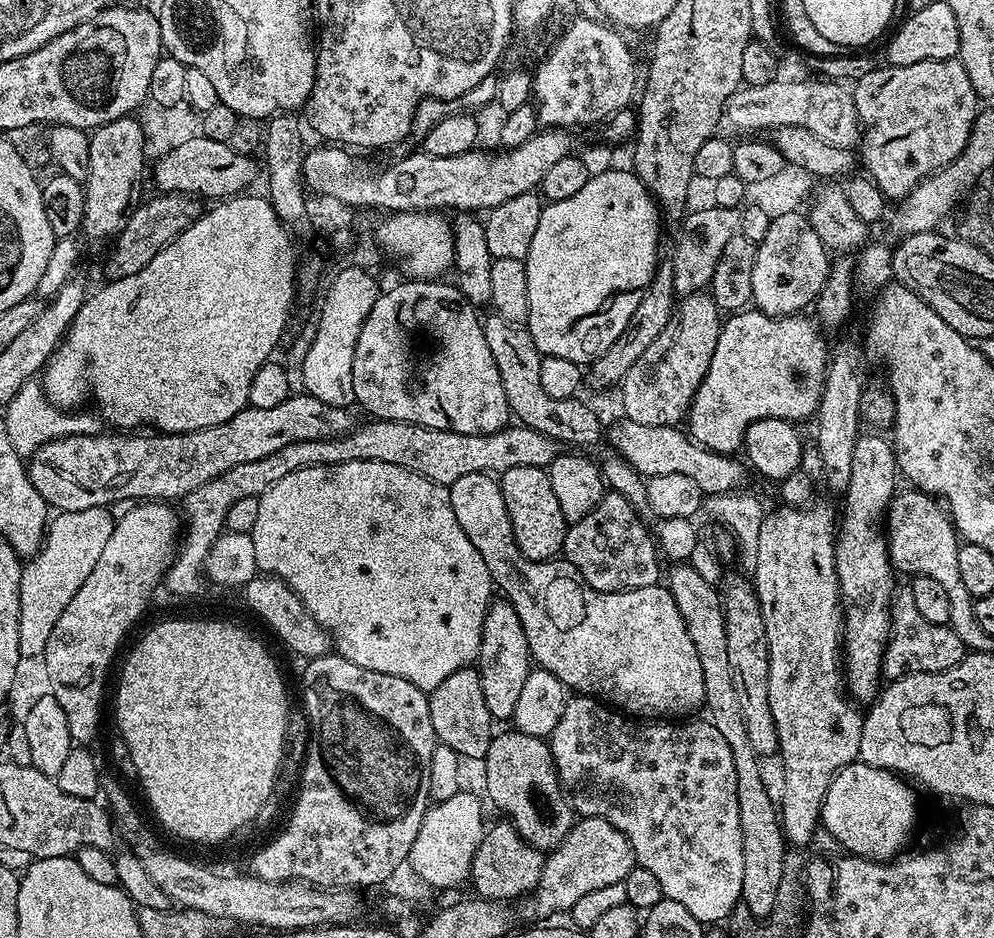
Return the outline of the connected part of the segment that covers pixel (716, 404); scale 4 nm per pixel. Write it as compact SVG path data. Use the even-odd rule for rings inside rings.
M740 310L723 321L714 358L710 358L710 370L706 370L706 378L702 378L686 417L686 431L693 440L715 452L736 454L743 449L748 427L762 418L801 422L807 416L815 417L824 394L830 349L824 345L821 329L806 317L804 314L767 316L759 310Z

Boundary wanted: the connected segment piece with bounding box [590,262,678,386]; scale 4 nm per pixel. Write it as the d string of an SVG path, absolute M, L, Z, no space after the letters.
M661 263L656 269L656 275L644 289L642 302L638 302L634 314L630 314L627 330L620 335L618 342L614 342L614 346L610 346L610 350L606 350L590 365L592 376L598 383L602 384L600 386L619 385L630 370L630 366L634 366L634 362L645 359L648 353L644 352L651 350L652 343L659 338L660 332L666 331L665 333L667 333L669 331L674 320L674 309L678 304L678 297L673 290L673 286L674 274L672 273L671 263Z

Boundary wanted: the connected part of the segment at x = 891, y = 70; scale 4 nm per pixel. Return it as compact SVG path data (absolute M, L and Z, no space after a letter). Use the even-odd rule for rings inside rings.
M956 58L914 62L914 66L883 67L870 69L856 88L851 89L862 129L858 156L864 159L863 171L868 179L873 180L889 201L899 202L926 177L940 171L964 151L978 111L978 97L966 70Z

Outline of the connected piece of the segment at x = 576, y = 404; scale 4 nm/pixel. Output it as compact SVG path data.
M488 314L483 317L484 333L486 334L486 346L490 346L490 354L494 354L494 366L498 366L498 378L502 378L502 390L506 390L506 400L508 402L509 413L516 416L521 425L525 428L538 430L549 440L557 442L559 445L571 446L576 450L588 450L591 444L596 444L602 440L602 425L595 416L594 410L588 402L580 398L567 400L566 398L550 398L546 390L542 390L542 381L538 378L538 366L540 365L541 354L534 346L532 336L527 327L506 322L500 316Z

